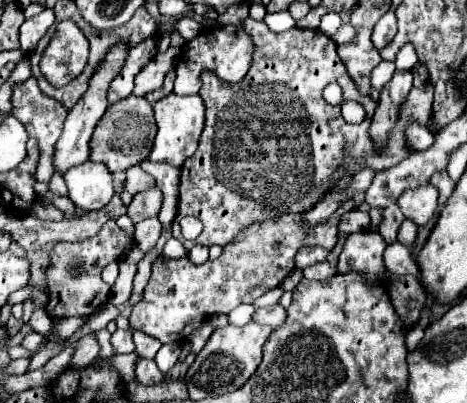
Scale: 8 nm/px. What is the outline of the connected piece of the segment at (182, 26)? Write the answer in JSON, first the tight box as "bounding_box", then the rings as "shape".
{"bounding_box":[174,17,202,41],"shape":[[[184,17],[184,19],[174,21],[174,29],[176,29],[182,37],[186,37],[186,41],[190,41],[190,39],[194,39],[194,37],[198,37],[198,35],[200,35],[202,25],[200,25],[200,23],[196,23],[196,21],[194,21],[194,19],[190,19],[190,17]]]}

